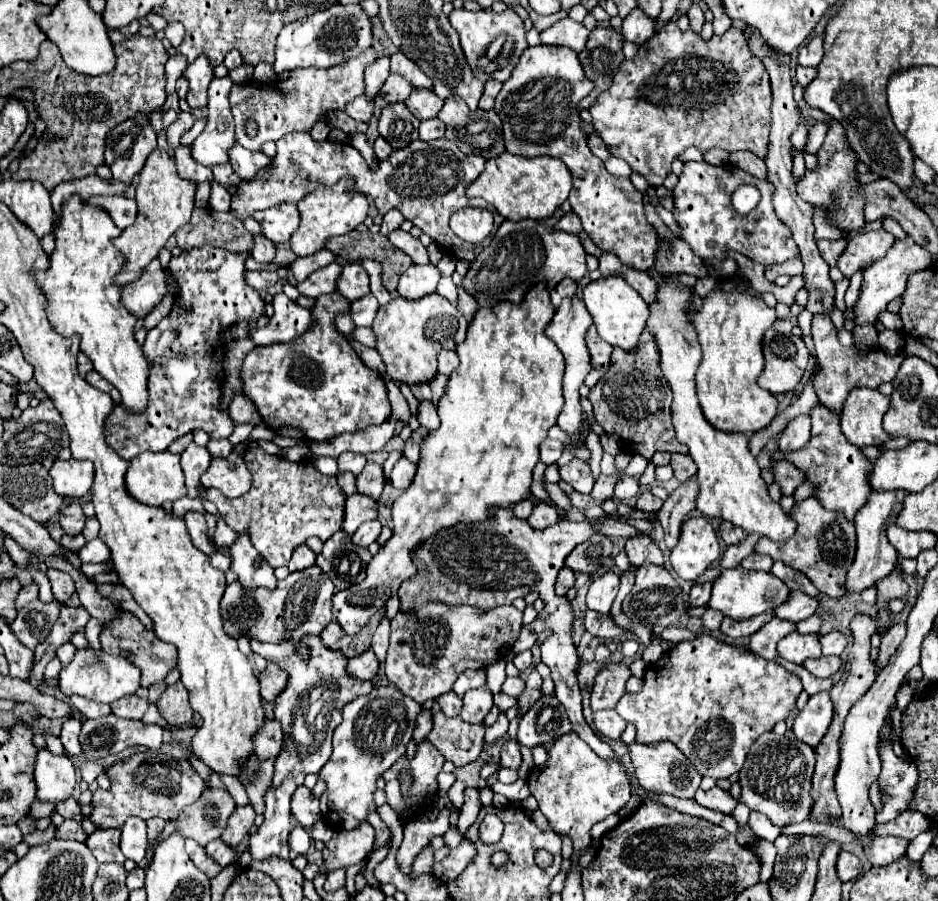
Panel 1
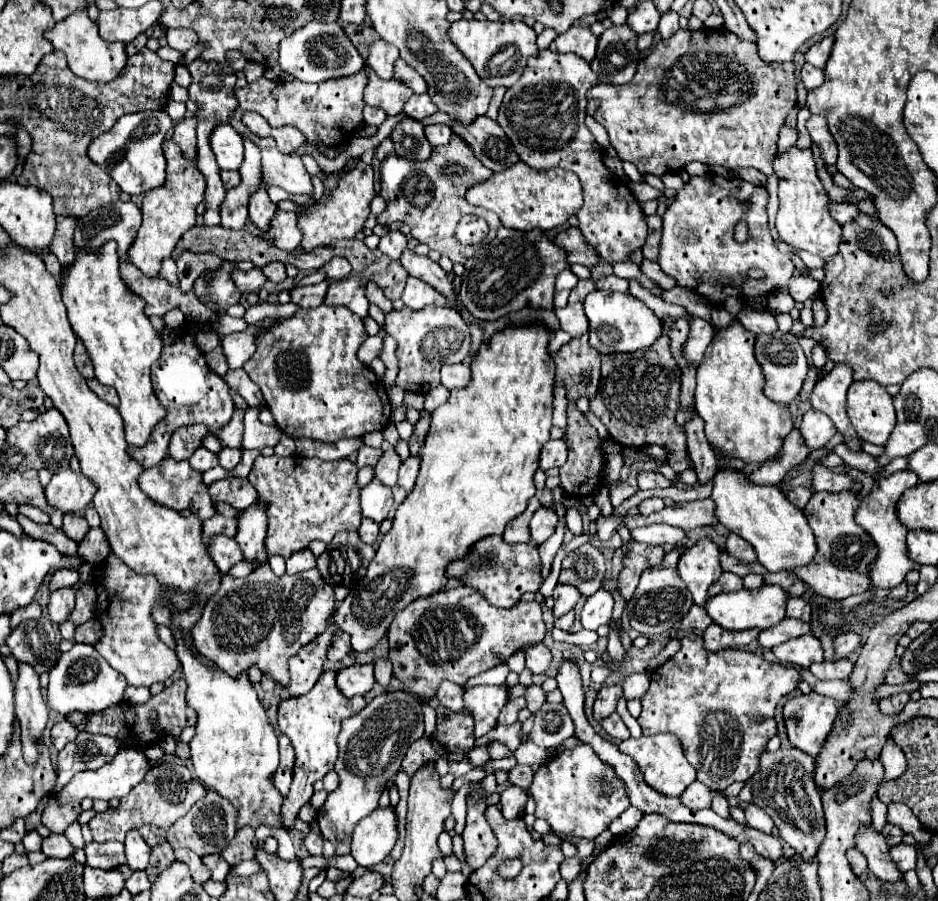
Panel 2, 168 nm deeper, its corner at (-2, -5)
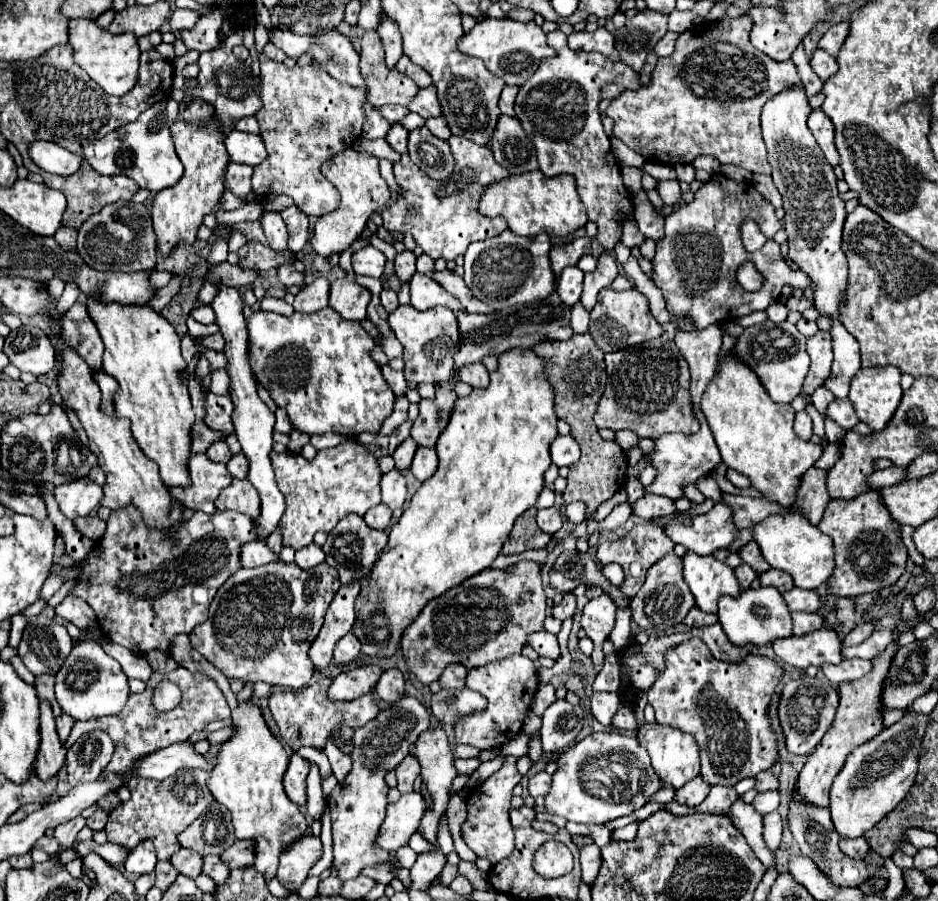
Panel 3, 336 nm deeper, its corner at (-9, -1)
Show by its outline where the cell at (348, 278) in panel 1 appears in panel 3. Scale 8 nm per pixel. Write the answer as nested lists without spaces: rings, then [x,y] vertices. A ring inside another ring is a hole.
[[[347,248],[340,254],[339,265],[346,271],[346,277],[336,279],[330,287],[330,307],[344,319],[362,321],[366,319],[366,307],[370,301],[370,291],[356,283],[356,275],[351,265],[353,250]]]

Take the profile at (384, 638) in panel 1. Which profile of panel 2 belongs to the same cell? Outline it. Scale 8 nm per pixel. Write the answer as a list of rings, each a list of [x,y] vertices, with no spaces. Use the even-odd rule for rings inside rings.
[[[375,659],[375,681],[387,689],[393,677],[393,667],[389,659]]]

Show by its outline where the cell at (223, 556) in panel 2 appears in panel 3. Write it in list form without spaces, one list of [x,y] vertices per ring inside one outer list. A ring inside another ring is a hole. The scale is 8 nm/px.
[[[254,539],[240,547],[240,565],[242,567],[260,567],[270,561],[278,561],[278,555],[268,549],[266,541]]]

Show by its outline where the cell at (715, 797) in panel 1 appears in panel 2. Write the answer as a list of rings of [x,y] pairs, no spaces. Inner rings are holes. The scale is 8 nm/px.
[[[695,781],[695,783],[691,783],[691,787],[687,787],[687,791],[683,791],[681,803],[691,809],[711,807],[711,791],[703,783]]]

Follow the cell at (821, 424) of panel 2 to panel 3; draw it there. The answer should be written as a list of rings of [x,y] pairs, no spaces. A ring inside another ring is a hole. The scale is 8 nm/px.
[[[834,399],[834,401],[828,405],[824,417],[836,421],[836,423],[838,423],[840,427],[844,427],[844,429],[852,429],[852,427],[858,423],[858,419],[856,419],[856,415],[854,415],[854,409],[850,407],[850,401],[848,401],[848,399],[844,399],[844,401]]]

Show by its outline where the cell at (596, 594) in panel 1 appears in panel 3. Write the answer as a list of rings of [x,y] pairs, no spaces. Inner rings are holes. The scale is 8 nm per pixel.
[[[602,593],[600,597],[588,601],[582,609],[582,629],[594,643],[591,657],[597,674],[604,665],[603,645],[610,631],[614,629],[614,621],[616,621],[616,603],[608,593]]]

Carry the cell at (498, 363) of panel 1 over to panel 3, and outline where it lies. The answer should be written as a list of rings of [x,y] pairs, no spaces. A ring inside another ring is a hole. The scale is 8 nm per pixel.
[[[510,349],[506,353],[502,353],[498,357],[498,369],[490,373],[490,385],[486,389],[472,389],[470,395],[466,397],[458,397],[456,403],[454,403],[454,409],[452,409],[452,415],[450,415],[450,421],[446,425],[446,429],[442,431],[442,435],[438,437],[438,443],[436,443],[436,453],[438,453],[438,469],[436,473],[426,479],[422,483],[422,487],[414,493],[412,501],[410,501],[410,507],[404,511],[404,515],[400,517],[398,523],[394,523],[394,527],[390,529],[388,533],[388,545],[386,545],[386,551],[382,551],[382,555],[378,557],[378,561],[374,563],[374,569],[370,573],[370,579],[362,585],[362,591],[356,599],[356,615],[358,615],[358,625],[360,625],[360,637],[362,637],[362,653],[364,655],[370,655],[370,657],[392,657],[398,643],[400,643],[400,637],[402,637],[402,631],[408,623],[412,623],[418,615],[418,611],[424,607],[424,603],[428,603],[430,599],[442,595],[444,591],[460,585],[462,581],[466,581],[468,577],[484,571],[490,567],[490,563],[498,557],[500,549],[502,549],[502,543],[506,541],[506,537],[510,535],[512,531],[512,525],[516,521],[518,515],[522,515],[526,509],[534,507],[542,487],[544,487],[544,471],[550,467],[550,443],[552,439],[558,435],[556,433],[556,415],[554,415],[554,387],[550,385],[550,381],[546,379],[546,373],[544,373],[544,361],[534,355],[532,349]],[[366,629],[382,629],[382,643],[374,641],[372,637],[368,637]]]

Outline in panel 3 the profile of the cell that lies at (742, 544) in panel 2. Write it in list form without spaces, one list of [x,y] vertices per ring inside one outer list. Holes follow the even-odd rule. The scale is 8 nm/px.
[[[748,541],[746,545],[742,545],[738,549],[738,555],[742,557],[744,563],[748,563],[754,571],[758,573],[764,573],[770,569],[770,565],[766,563],[766,559],[762,559],[762,553],[760,553],[760,547],[754,543],[754,541]]]

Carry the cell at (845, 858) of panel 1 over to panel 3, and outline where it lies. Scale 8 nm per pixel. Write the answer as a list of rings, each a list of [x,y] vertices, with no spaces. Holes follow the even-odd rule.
[[[858,837],[858,839],[840,839],[840,849],[844,855],[852,857],[852,859],[858,859],[858,861],[864,861],[870,857],[870,845],[866,843],[864,837]]]

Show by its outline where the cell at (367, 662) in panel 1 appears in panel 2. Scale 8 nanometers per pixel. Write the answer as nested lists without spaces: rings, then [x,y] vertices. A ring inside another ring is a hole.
[[[373,663],[367,665],[351,665],[341,671],[337,671],[335,683],[339,685],[339,691],[345,697],[355,697],[355,695],[365,695],[373,685]]]

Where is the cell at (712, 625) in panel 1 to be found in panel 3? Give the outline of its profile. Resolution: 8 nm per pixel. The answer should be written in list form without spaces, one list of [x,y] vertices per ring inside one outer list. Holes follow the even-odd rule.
[[[692,607],[684,619],[684,623],[688,627],[706,627],[706,625],[712,625],[716,621],[718,621],[716,613],[704,613],[704,611],[698,611],[698,607]]]

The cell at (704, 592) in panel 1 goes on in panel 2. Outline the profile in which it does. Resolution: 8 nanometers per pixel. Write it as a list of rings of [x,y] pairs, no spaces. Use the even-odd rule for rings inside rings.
[[[723,573],[721,579],[709,589],[709,597],[719,595],[719,593],[731,593],[731,591],[739,591],[743,589],[743,579],[735,573]]]

